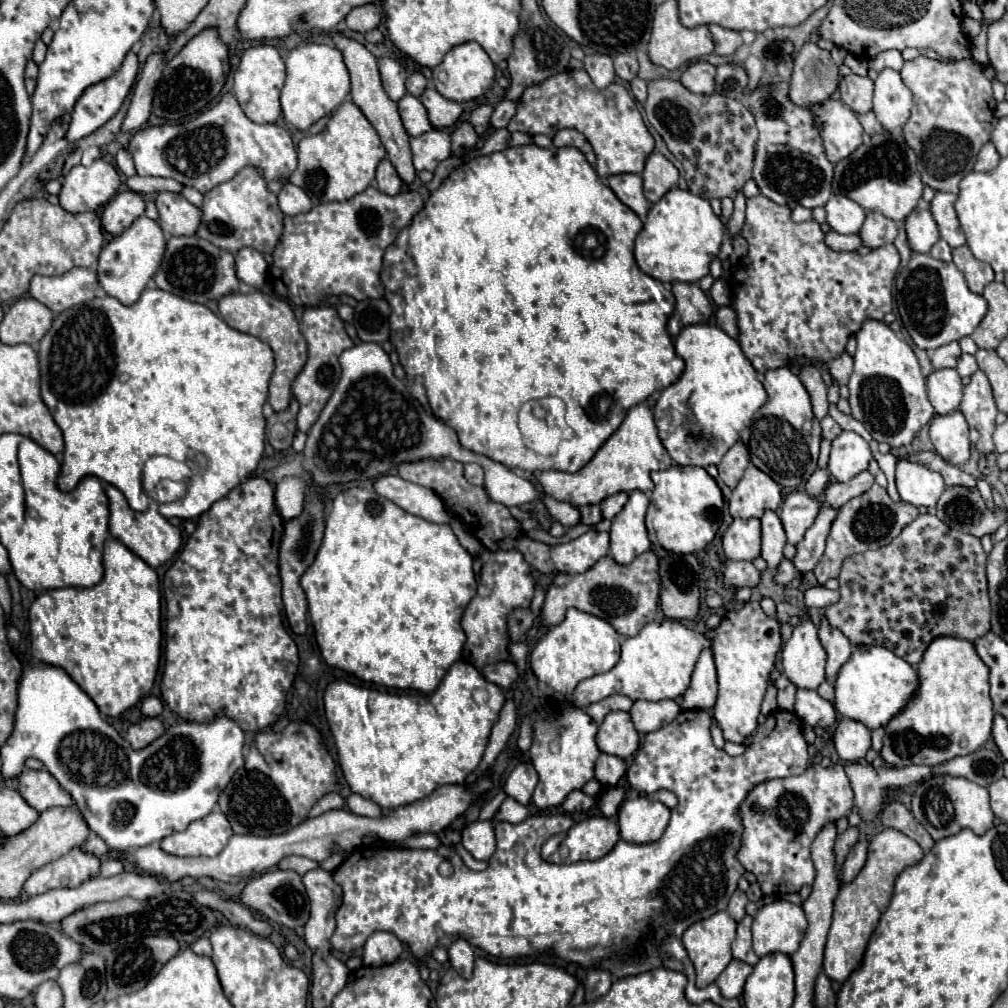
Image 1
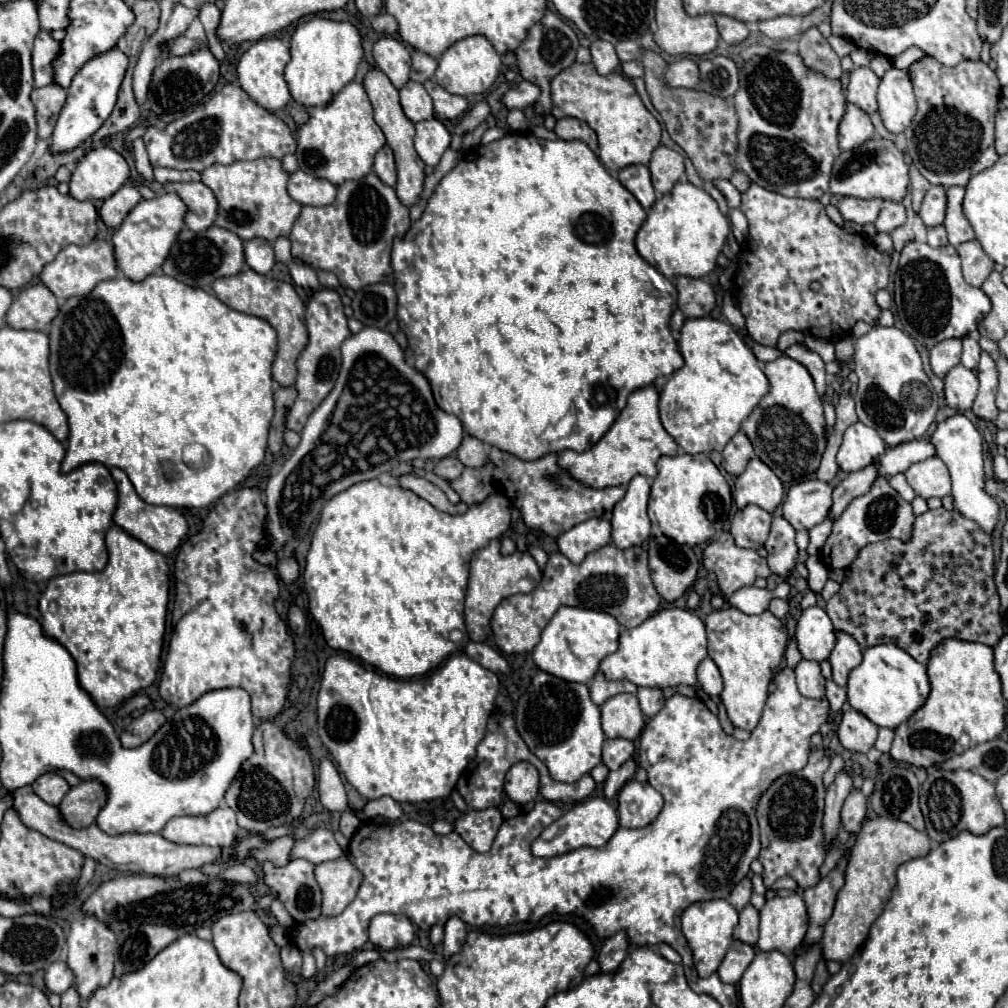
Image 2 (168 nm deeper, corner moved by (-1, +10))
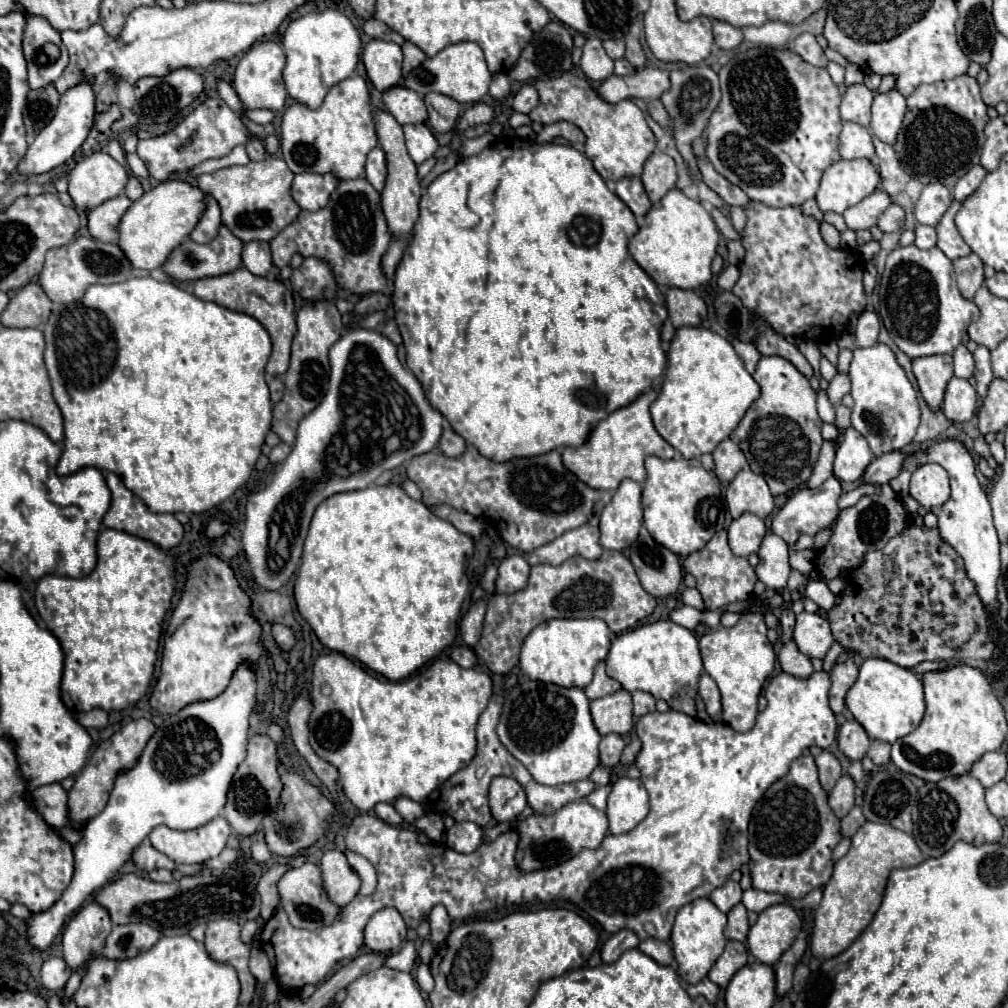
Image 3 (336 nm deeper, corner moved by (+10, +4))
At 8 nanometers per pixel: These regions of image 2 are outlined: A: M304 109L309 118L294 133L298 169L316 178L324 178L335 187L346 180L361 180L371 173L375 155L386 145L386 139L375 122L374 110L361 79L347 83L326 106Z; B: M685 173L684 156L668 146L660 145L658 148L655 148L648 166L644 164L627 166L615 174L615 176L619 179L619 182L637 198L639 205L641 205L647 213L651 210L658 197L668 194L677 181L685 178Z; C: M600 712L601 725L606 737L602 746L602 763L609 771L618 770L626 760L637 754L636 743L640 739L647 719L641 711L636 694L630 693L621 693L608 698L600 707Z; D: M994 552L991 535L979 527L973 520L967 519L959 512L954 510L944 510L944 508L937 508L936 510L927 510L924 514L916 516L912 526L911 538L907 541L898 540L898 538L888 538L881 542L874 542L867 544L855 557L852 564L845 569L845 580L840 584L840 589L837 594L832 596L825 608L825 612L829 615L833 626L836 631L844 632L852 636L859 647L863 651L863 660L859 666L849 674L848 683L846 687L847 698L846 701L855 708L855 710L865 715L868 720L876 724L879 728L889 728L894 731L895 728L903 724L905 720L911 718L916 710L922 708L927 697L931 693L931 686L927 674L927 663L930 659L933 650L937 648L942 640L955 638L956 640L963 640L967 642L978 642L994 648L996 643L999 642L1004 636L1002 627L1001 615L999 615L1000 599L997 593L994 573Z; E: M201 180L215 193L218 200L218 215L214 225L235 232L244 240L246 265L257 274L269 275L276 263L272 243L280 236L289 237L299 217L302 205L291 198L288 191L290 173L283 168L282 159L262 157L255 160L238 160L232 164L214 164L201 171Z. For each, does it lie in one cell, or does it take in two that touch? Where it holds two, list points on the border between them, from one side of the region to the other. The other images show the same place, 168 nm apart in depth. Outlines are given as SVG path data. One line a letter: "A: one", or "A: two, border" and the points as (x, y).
A: one
B: two, border (648, 166), (652, 188), (657, 197)
C: two, border (606, 739), (625, 737), (636, 742)
D: two, border (863, 651), (867, 647), (879, 643), (894, 643), (925, 665)
E: two, border (244, 241), (253, 237), (262, 237), (271, 243)

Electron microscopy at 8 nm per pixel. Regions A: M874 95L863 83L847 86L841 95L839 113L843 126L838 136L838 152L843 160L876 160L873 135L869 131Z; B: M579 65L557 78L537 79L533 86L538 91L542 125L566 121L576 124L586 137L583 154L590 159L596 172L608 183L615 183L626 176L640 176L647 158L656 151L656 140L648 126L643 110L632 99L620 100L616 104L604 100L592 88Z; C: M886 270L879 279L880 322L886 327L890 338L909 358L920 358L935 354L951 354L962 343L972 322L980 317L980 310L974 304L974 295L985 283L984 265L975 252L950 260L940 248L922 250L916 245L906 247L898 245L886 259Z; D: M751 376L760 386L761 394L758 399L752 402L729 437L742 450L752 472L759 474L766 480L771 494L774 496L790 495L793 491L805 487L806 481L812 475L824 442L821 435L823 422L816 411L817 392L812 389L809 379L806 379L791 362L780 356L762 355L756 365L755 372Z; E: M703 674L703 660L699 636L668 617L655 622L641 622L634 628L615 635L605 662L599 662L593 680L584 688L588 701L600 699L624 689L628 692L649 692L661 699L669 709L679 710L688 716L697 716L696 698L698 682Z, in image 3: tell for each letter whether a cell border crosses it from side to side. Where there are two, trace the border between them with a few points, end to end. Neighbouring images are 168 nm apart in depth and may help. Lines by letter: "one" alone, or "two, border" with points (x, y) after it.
A: two, border (843, 121), (855, 121), (868, 128)
B: one
C: two, border (953, 261), (952, 268), (956, 287), (965, 297), (972, 300)
D: one
E: two, border (605, 662), (605, 673), (615, 679), (622, 688)

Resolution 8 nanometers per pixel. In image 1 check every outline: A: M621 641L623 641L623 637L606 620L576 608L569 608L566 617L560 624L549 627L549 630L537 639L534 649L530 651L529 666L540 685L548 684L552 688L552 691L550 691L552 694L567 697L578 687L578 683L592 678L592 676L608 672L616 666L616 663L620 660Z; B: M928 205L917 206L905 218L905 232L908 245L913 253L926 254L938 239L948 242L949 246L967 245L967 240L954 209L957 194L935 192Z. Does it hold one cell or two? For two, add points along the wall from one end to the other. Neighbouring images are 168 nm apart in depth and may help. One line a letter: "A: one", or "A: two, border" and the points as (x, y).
A: one
B: two, border (928, 205), (929, 212), (935, 221), (941, 238)

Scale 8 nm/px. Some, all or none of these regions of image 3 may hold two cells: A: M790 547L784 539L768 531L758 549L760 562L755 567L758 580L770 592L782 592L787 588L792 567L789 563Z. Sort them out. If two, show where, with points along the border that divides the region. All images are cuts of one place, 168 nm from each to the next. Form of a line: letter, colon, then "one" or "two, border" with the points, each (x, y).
A: one

